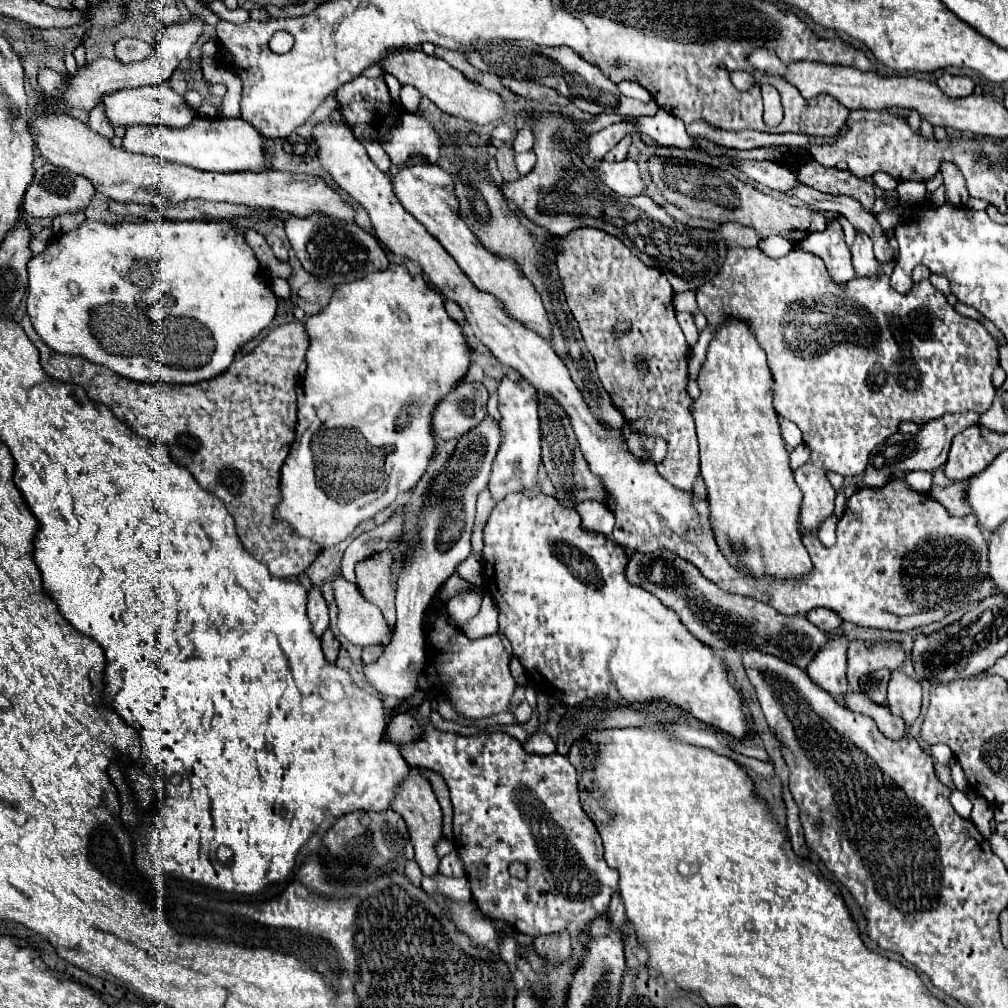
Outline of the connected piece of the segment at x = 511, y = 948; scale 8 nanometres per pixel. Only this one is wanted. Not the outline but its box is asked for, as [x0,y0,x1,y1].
[500,938,518,974]

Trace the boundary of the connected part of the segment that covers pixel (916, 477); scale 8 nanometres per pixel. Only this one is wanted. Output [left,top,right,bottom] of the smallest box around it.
[904,470,932,492]

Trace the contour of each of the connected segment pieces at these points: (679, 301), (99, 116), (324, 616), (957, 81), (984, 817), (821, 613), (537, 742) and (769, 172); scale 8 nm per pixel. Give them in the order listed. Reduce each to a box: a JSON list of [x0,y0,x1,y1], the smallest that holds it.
[[674,290,698,312],[90,102,114,138],[308,586,328,636],[938,74,974,98],[970,792,994,839],[806,608,842,634],[524,732,556,754],[734,160,800,192]]

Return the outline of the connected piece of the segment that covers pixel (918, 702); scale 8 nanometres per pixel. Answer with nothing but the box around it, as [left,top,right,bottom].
[888,670,922,726]

